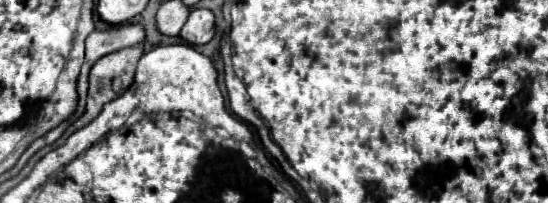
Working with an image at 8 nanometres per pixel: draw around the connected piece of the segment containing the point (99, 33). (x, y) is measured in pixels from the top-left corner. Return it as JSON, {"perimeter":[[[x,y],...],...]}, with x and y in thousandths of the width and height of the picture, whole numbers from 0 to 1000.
{"perimeter":[[[215,118],[215,128],[197,128],[193,148],[172,148],[161,187],[157,187],[157,305],[150,325],[146,384],[142,384],[142,463],[161,463],[161,355],[172,325],[175,296],[182,296],[186,276],[201,266],[201,256],[215,256],[223,236],[245,227],[252,207],[259,207],[266,187],[266,138],[263,118],[245,118],[245,128],[230,128],[230,118]]]}

